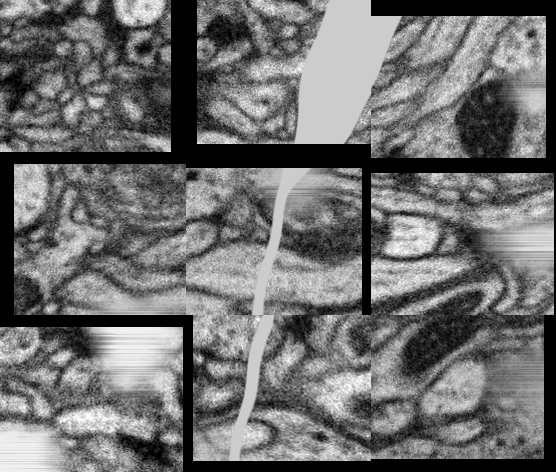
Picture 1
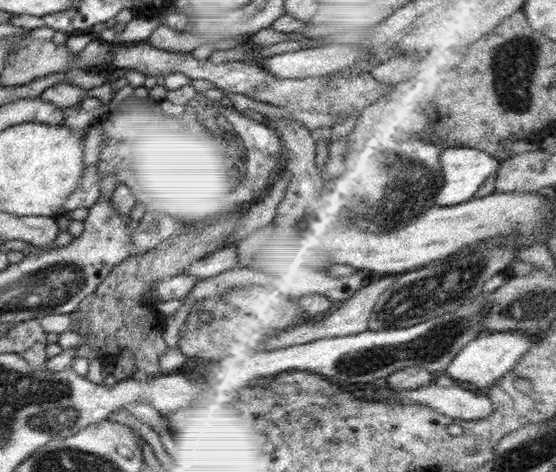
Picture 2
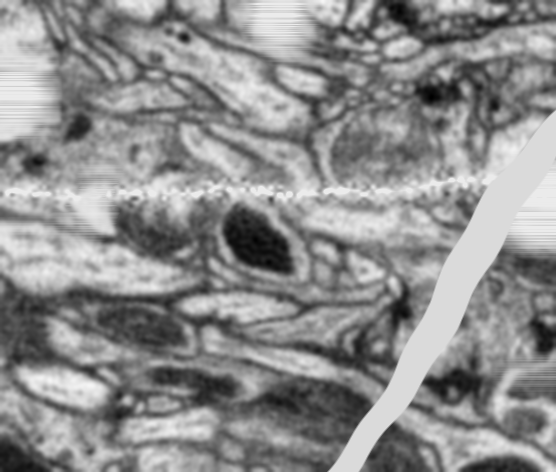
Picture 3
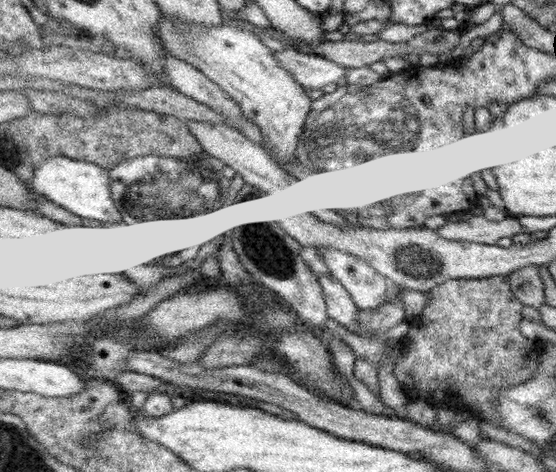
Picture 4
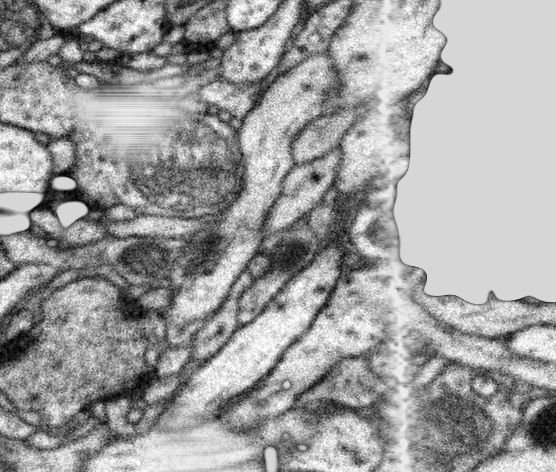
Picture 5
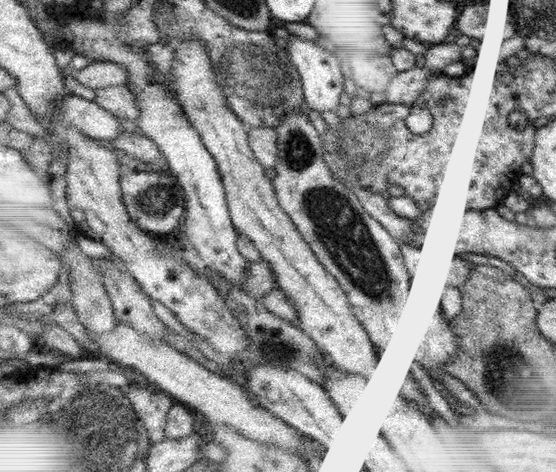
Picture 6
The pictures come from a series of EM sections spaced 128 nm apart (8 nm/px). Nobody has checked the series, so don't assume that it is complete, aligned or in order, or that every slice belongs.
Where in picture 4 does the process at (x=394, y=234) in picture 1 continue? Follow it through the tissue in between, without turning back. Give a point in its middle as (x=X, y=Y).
(x=79, y=186)

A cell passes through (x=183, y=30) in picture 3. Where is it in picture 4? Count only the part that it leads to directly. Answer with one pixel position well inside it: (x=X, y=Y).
(x=234, y=59)

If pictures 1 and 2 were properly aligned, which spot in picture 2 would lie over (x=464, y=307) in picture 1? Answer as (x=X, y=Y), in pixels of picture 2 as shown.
(x=487, y=259)

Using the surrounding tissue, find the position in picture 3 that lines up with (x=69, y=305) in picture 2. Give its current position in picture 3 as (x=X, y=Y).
(x=524, y=288)

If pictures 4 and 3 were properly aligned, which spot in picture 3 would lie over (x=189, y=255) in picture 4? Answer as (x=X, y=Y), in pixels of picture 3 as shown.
(x=178, y=253)

